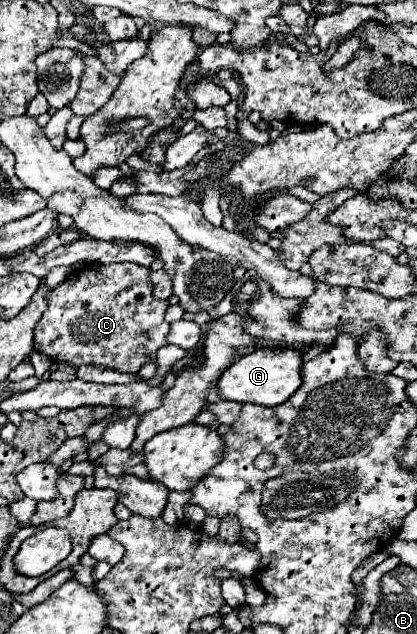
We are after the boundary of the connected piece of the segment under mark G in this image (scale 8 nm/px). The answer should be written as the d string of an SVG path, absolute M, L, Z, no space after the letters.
M260 347L230 365L218 379L218 395L226 401L256 403L264 407L282 405L302 385L302 353L290 347Z

